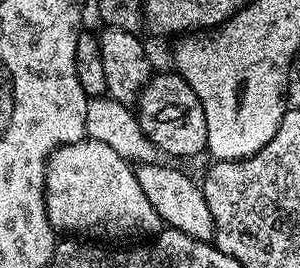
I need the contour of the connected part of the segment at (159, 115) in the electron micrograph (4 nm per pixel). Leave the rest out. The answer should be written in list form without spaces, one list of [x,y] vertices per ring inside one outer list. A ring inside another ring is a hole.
[[[171,73],[171,75],[151,74],[150,80],[146,82],[145,87],[138,94],[136,114],[140,129],[146,134],[146,140],[158,148],[163,156],[198,155],[206,151],[208,121],[204,117],[204,105],[200,105],[200,97],[196,97],[196,93],[192,93],[192,85],[188,85],[188,81],[184,81],[181,75],[177,73]]]

